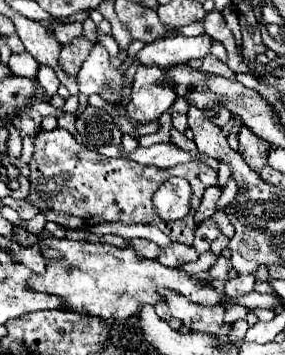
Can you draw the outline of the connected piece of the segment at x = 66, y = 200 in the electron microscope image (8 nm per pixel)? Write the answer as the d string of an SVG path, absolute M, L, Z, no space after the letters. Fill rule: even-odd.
M65 129L41 131L33 139L33 157L29 161L29 203L61 227L69 229L91 229L99 223L123 223L123 225L157 225L165 235L175 243L191 245L193 243L193 213L201 203L203 191L211 185L217 185L217 171L205 163L191 161L185 165L175 165L171 169L159 169L153 165L139 165L131 159L107 159L97 151L91 151L75 141L75 137ZM183 177L192 187L191 210L185 219L163 221L153 207L153 193L169 179Z

